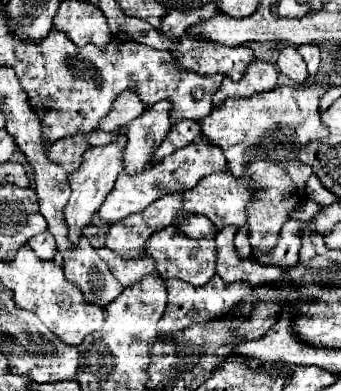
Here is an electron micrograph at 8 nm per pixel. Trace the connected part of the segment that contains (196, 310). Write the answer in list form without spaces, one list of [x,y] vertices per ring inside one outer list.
[[[214,274],[212,280],[200,288],[184,284],[182,280],[166,280],[166,290],[168,290],[168,306],[166,306],[166,312],[164,312],[164,316],[160,320],[160,328],[158,328],[158,336],[162,340],[170,340],[174,336],[174,332],[178,332],[178,330],[198,324],[206,325],[223,319],[236,304],[240,304],[240,300],[250,297],[254,287],[246,282],[226,284],[224,280],[220,280],[220,276]]]

